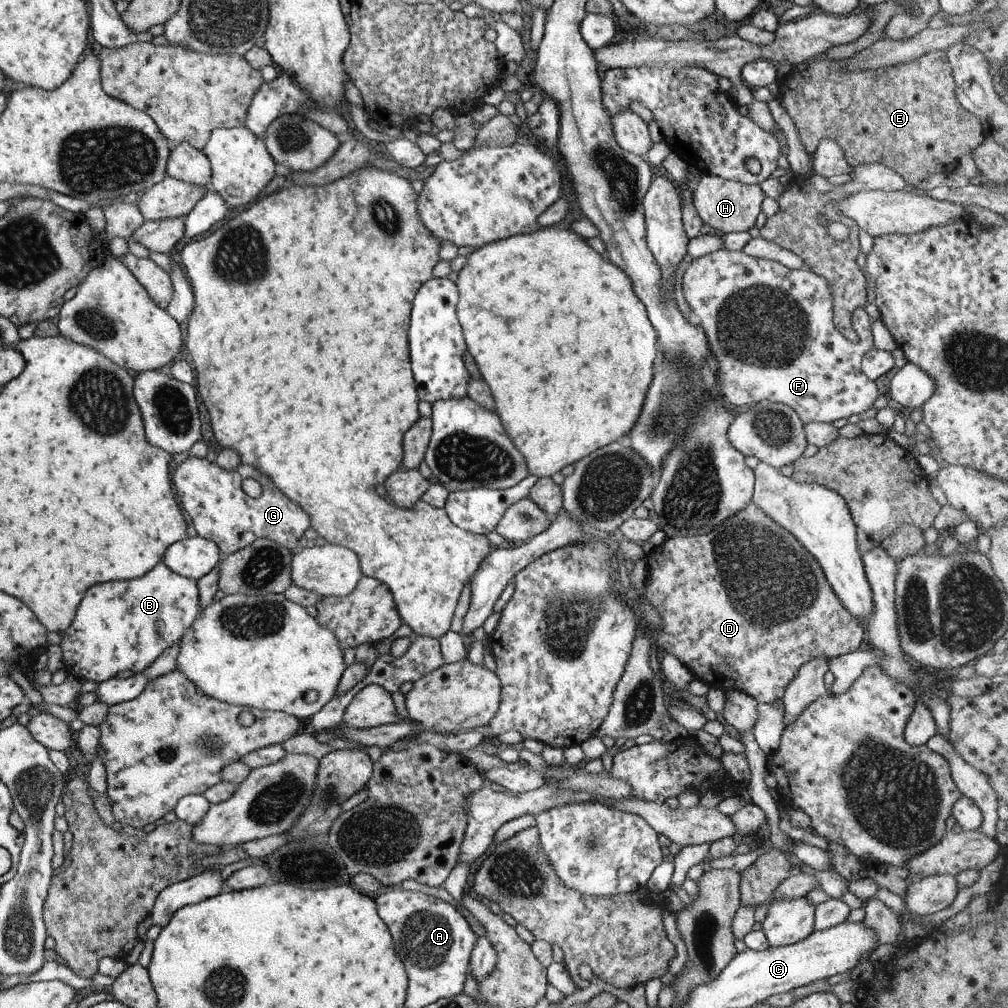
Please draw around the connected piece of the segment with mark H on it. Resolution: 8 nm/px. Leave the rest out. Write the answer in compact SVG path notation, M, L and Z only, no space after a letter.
M702 174L696 183L692 187L692 205L707 230L724 235L747 231L751 226L759 225L762 216L759 204L765 198L759 185L748 185L710 174Z

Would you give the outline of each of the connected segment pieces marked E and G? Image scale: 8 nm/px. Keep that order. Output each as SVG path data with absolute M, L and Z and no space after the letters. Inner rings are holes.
M929 51L922 54L919 58L910 61L887 66L885 70L863 69L858 71L838 71L829 68L830 64L826 61L817 61L810 65L807 70L793 73L787 77L785 82L785 94L780 97L780 106L784 108L787 114L791 115L792 122L797 129L799 138L805 150L812 156L816 146L823 139L831 139L842 148L844 157L849 166L859 165L860 163L881 163L893 169L907 184L913 186L929 174L941 174L952 171L960 156L969 155L970 152L984 139L980 122L971 113L968 113L957 101L955 96L955 83L952 77L950 64L947 62L945 51Z
M190 456L176 466L171 478L175 498L183 512L189 514L195 532L201 538L213 541L222 557L233 554L255 539L269 539L294 552L299 537L310 526L301 507L279 492L268 476L249 465L240 464L235 472L225 472L215 462ZM245 478L253 478L261 487L258 498L249 497L241 489Z

